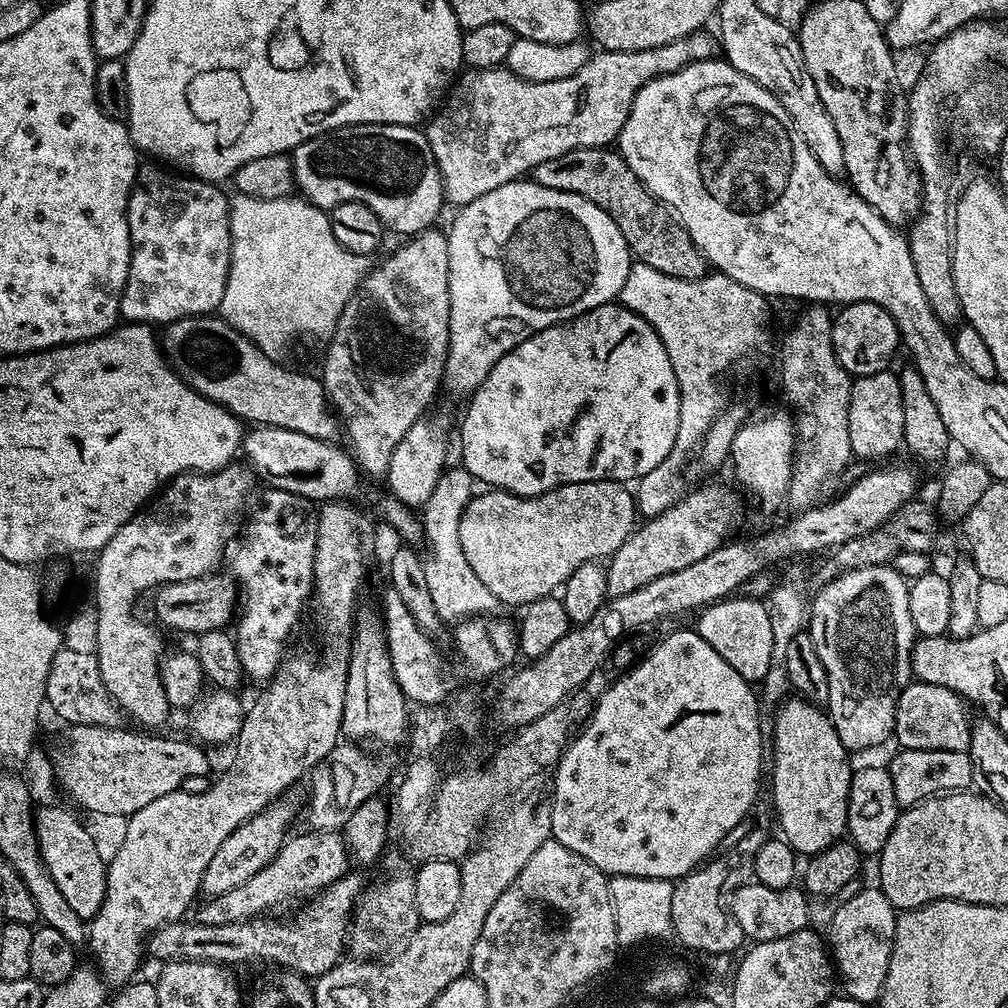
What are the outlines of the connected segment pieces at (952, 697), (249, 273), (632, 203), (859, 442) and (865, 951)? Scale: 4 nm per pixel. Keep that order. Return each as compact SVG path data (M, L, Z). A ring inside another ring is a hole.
M912 682L908 689L899 693L896 701L896 726L894 740L900 748L913 748L914 750L958 750L968 752L972 748L972 734L974 723L968 717L965 701L954 690L937 684L921 684Z
M239 194L233 195L230 200L230 226L232 227L232 261L234 274L228 274L228 284L230 290L236 290L236 296L256 296L256 308L262 312L272 312L272 322L278 326L282 332L322 332L326 337L331 337L338 322L339 315L342 314L346 302L350 301L353 294L356 293L356 287L364 281L370 269L370 260L367 256L358 256L353 252L346 250L334 238L332 222L327 211L317 205L304 200L292 200L293 198L281 198L278 200L263 200L262 198L250 198Z
M607 147L575 148L558 158L542 162L532 169L530 176L535 183L563 192L576 192L587 200L593 200L603 212L611 212L614 222L626 238L629 250L639 263L654 266L654 270L662 270L662 274L675 274L676 264L672 256L668 256L668 248L666 256L662 252L664 240L660 240L660 236L656 240L650 240L650 228L644 228L646 236L642 236L642 224L648 224L648 216L658 211L661 205L636 177L634 170L630 170L619 151Z
M885 370L869 376L857 376L852 380L848 429L853 457L859 460L880 460L896 447L901 447L904 438L902 418L902 390L900 378L895 371Z
M876 886L854 893L849 900L837 906L832 916L832 929L826 932L826 940L830 945L835 971L839 979L840 976L844 979L847 999L856 1000L862 1006L881 999L894 946L897 915L897 909Z

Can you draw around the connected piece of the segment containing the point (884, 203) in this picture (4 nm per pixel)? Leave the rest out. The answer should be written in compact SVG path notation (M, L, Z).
M892 100L892 120L888 120L888 116L884 116L884 120L876 120L876 116L872 116L872 120L860 120L860 124L852 124L852 120L848 118L849 116L844 116L844 112L840 112L840 128L848 128L848 133L852 134L850 140L841 142L846 180L852 183L851 191L862 197L885 223L893 226L911 225L920 215L922 203L920 204L920 176L916 173L911 158L908 157L910 113L907 100L903 104L900 104L900 100Z

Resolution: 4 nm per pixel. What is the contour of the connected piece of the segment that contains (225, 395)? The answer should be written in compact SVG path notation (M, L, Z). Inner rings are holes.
M212 314L190 316L167 325L165 332L168 333L164 336L164 346L162 342L162 352L175 374L193 391L229 410L241 421L253 420L251 423L256 426L285 428L325 442L331 441L331 436L338 432L337 417L330 411L326 389L319 379L290 374L292 372L272 361L257 344L247 340L236 328L231 328L223 318Z

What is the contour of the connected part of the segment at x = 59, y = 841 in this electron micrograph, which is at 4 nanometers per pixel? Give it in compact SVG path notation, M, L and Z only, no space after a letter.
M37 807L34 812L34 844L44 869L48 871L48 877L52 879L54 886L58 886L62 898L70 902L70 910L74 910L74 914L78 914L85 922L92 920L104 908L106 860L105 857L100 857L91 834L76 821L74 813L67 812L64 808Z

